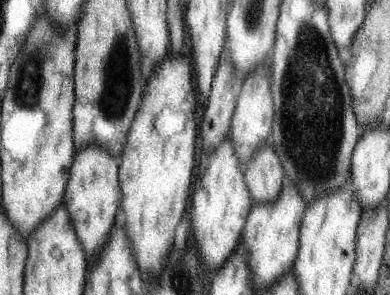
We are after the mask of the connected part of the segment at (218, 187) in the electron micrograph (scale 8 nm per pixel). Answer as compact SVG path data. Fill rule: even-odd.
M230 136L222 140L212 154L206 154L204 150L200 152L198 179L196 190L192 195L188 222L192 224L192 236L194 236L194 244L200 250L200 258L204 258L204 266L212 274L218 272L239 248L247 218L254 208L254 196L247 184L244 184L238 158L240 156Z

